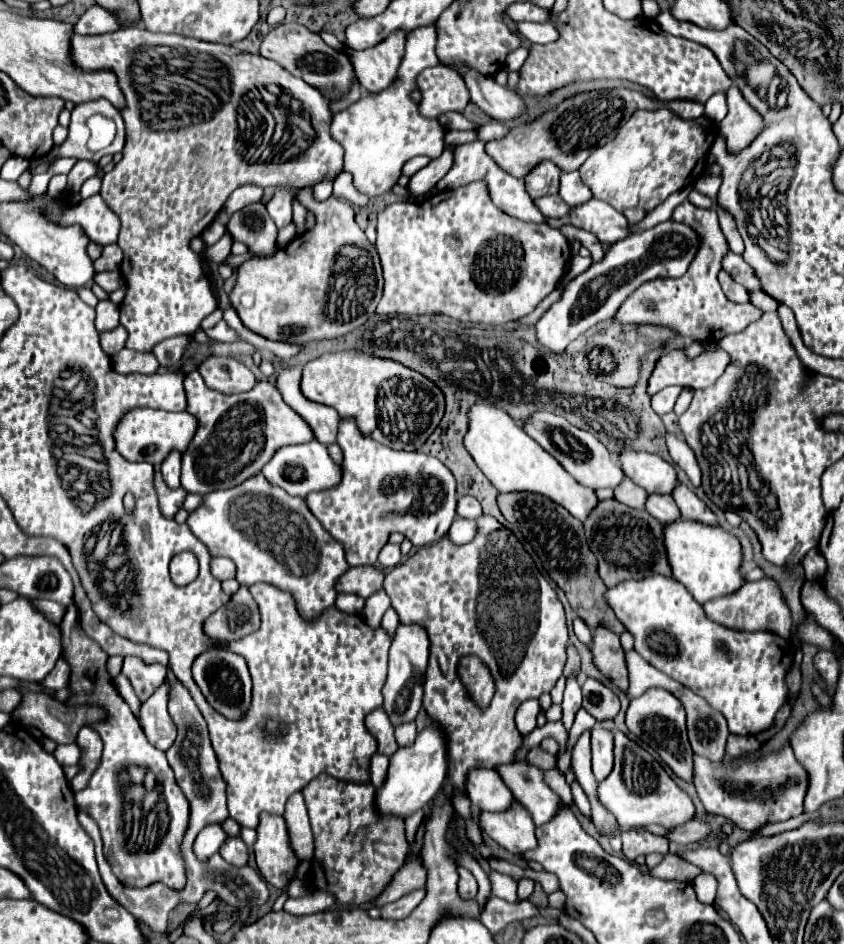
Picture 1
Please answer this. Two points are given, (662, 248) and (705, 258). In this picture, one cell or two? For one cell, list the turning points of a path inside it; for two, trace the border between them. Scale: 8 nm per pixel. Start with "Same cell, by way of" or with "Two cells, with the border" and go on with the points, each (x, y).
Two cells, with the border (645, 284), (645, 282), (655, 278), (680, 278), (684, 276), (700, 248), (698, 233), (690, 226), (687, 226), (687, 224), (675, 222), (672, 219)

